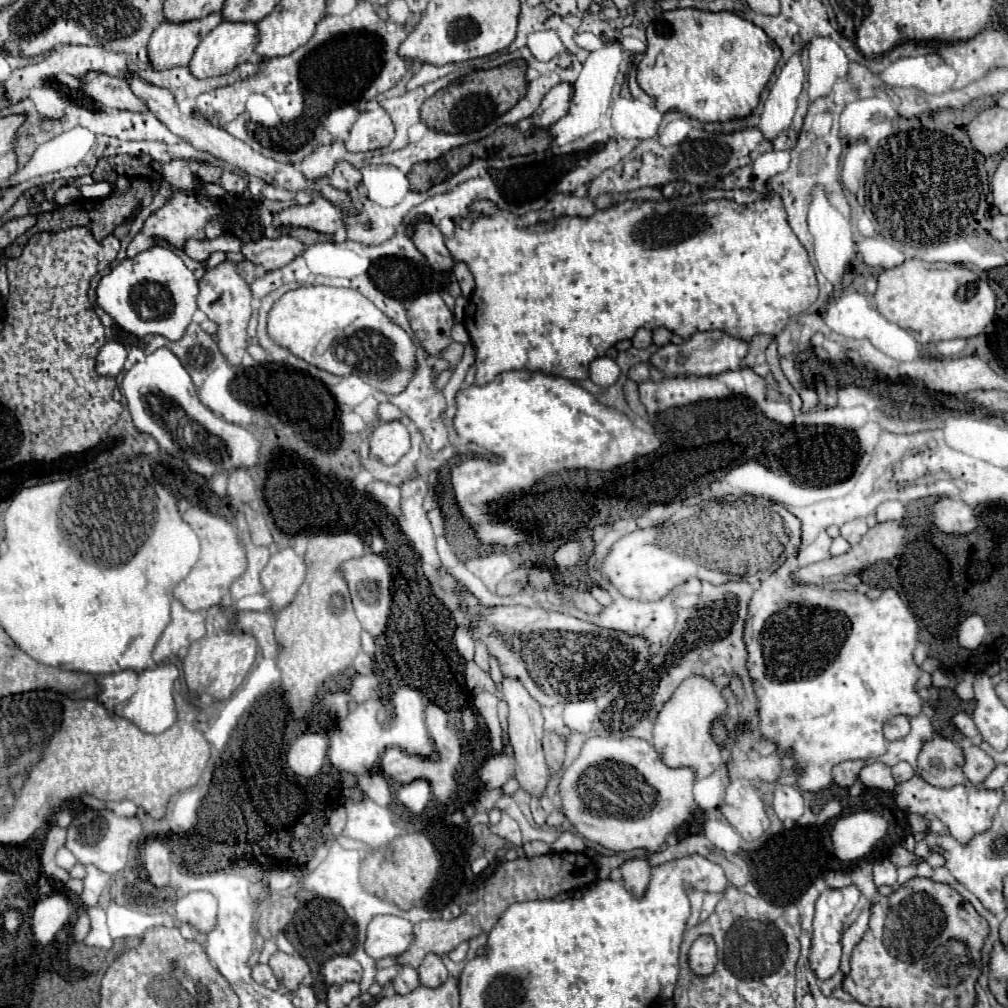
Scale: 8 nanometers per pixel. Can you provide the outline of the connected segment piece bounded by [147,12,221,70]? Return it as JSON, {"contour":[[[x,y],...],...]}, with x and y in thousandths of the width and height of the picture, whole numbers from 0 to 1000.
{"contour":[[[217,12],[203,16],[199,20],[189,20],[180,24],[160,22],[160,26],[154,28],[146,44],[150,65],[154,69],[186,65],[199,38],[203,38],[217,22],[219,22]]]}

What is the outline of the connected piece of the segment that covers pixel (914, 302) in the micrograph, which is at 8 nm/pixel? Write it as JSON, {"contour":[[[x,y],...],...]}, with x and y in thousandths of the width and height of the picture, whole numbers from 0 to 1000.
{"contour":[[[898,258],[894,264],[876,268],[872,272],[872,284],[868,290],[868,302],[874,313],[882,319],[912,329],[912,337],[918,339],[932,339],[932,337],[945,337],[945,335],[963,335],[977,327],[979,321],[987,315],[987,290],[981,286],[977,278],[971,278],[965,270],[955,268],[951,264],[936,262],[936,260],[916,260],[916,258]]]}

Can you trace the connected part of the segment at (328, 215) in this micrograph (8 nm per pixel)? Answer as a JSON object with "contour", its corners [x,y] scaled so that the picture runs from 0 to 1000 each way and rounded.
{"contour":[[[311,196],[311,200],[305,204],[287,204],[273,212],[271,224],[293,224],[318,232],[332,232],[334,224],[340,224],[340,214],[322,196]]]}

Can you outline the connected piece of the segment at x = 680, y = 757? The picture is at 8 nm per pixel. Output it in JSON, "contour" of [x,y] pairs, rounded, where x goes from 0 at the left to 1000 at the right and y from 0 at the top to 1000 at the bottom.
{"contour":[[[686,671],[668,688],[668,692],[658,700],[648,722],[648,742],[664,762],[688,762],[691,774],[707,768],[715,758],[715,740],[707,734],[703,722],[707,714],[721,706],[721,696],[715,683],[697,671]]]}

